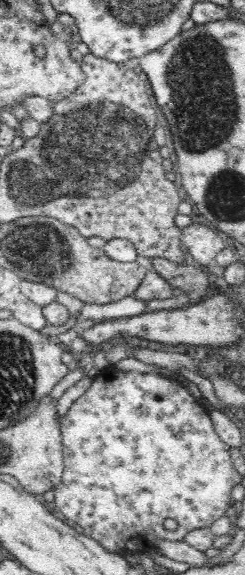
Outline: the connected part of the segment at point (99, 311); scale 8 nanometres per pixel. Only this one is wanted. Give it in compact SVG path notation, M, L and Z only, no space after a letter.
M126 296L106 305L86 304L81 310L81 319L92 319L95 322L134 317L147 310L149 301L142 301L135 296Z

